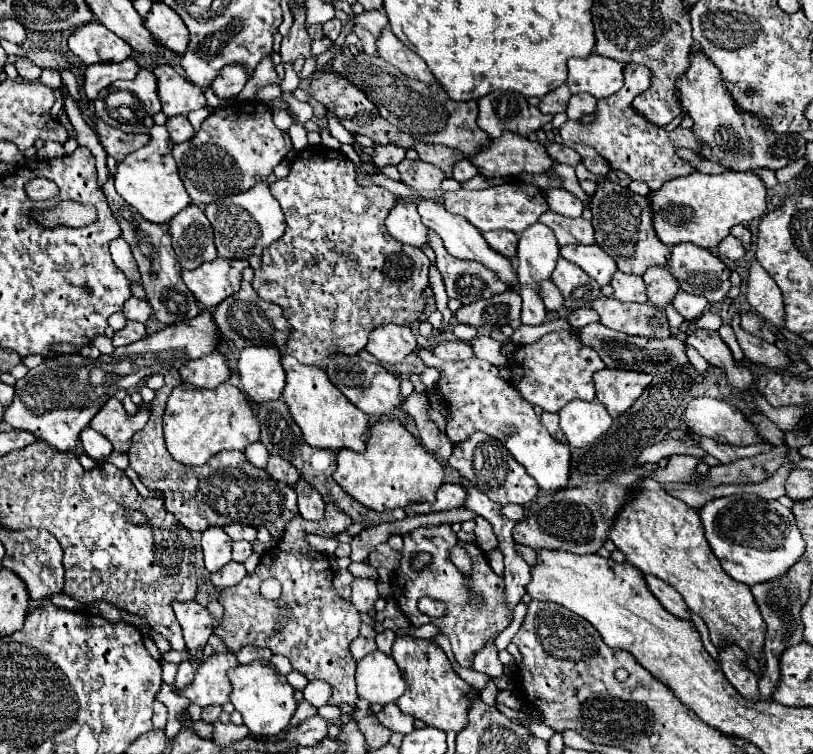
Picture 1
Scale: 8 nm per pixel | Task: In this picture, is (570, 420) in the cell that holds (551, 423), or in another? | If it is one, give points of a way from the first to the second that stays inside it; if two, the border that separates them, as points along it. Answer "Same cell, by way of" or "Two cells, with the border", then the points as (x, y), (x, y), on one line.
Two cells, with the border (558, 413), (560, 417), (559, 425), (560, 428), (563, 430), (563, 433), (565, 434), (566, 443)

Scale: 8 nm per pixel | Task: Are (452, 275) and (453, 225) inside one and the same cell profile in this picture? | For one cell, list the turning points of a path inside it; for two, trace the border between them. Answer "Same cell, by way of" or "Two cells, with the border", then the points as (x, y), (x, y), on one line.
Two cells, with the border (428, 228), (433, 229), (433, 231), (439, 234), (449, 255), (457, 259), (482, 263), (487, 269), (492, 271), (492, 274), (495, 274), (508, 286)

